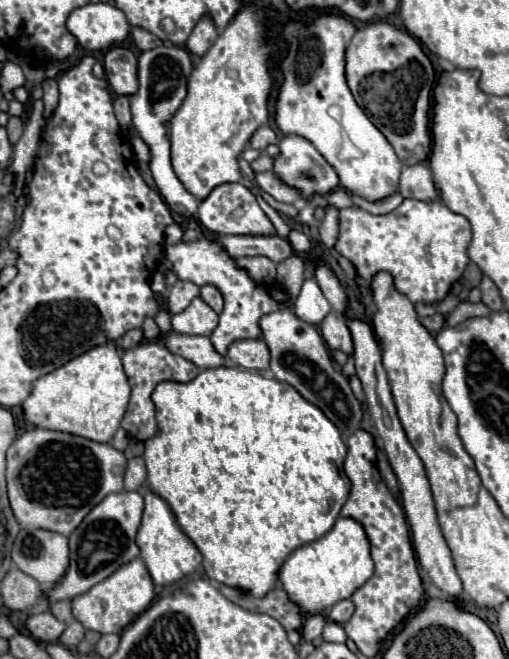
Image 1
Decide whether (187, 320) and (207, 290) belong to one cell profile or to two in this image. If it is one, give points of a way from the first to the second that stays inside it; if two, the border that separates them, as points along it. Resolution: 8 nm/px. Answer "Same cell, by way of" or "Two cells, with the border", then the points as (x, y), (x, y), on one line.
Two cells, with the border (200, 296), (219, 314)

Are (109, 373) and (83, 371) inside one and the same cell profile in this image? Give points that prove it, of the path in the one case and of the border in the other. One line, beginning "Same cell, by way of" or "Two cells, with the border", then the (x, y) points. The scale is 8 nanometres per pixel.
Same cell, by way of (103, 360)

